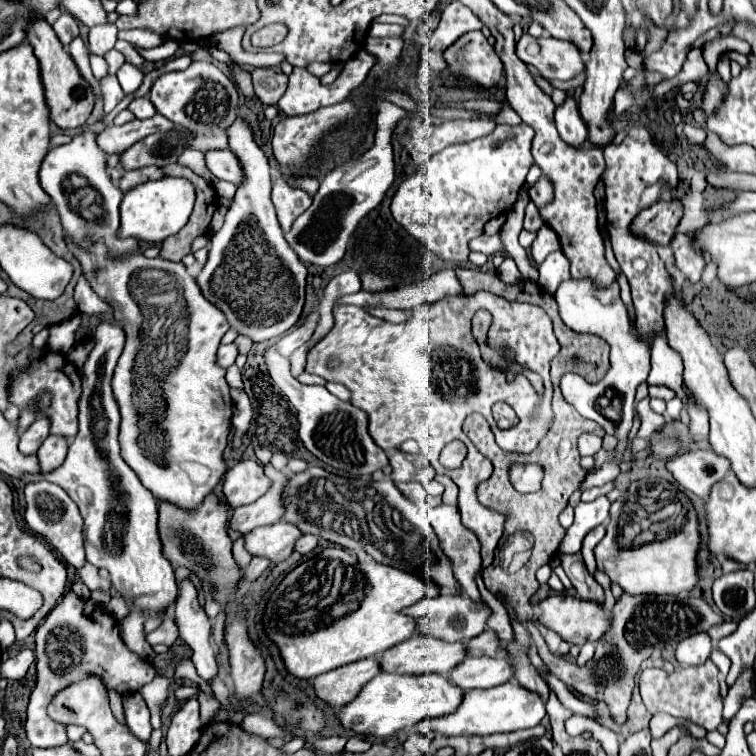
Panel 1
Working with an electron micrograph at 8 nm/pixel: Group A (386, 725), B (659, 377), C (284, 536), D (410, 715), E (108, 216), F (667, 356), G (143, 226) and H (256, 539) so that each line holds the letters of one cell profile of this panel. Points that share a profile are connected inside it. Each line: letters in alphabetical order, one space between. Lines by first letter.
A D
B F
C H
E
G

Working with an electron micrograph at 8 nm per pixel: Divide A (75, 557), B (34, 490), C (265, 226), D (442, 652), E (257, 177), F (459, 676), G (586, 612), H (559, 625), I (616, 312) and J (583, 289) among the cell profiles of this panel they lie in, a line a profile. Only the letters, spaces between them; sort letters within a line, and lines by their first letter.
A B
C E
D
F
G H
I J

